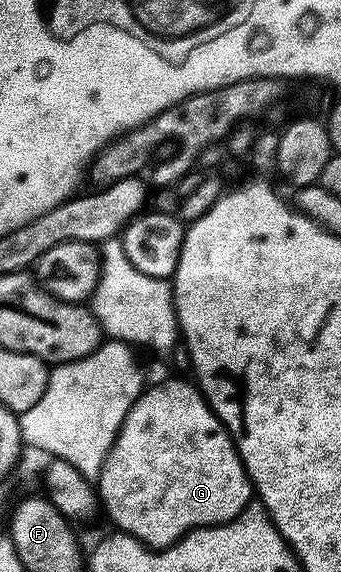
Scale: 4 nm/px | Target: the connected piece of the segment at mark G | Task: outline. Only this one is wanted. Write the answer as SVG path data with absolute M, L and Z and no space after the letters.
M165 380L162 384L155 385L154 388L149 386L142 391L139 399L131 406L121 427L121 433L117 435L112 450L109 451L109 455L105 457L105 463L101 466L101 475L95 481L95 491L99 497L100 507L105 507L110 522L117 527L114 529L126 536L134 536L136 540L140 540L142 544L154 550L169 548L186 532L192 532L195 528L208 528L215 524L229 523L249 505L255 496L253 484L249 480L249 475L245 473L245 467L237 452L237 446L233 443L233 437L225 428L224 422L209 407L209 403L201 394L200 387L190 384L185 380Z

